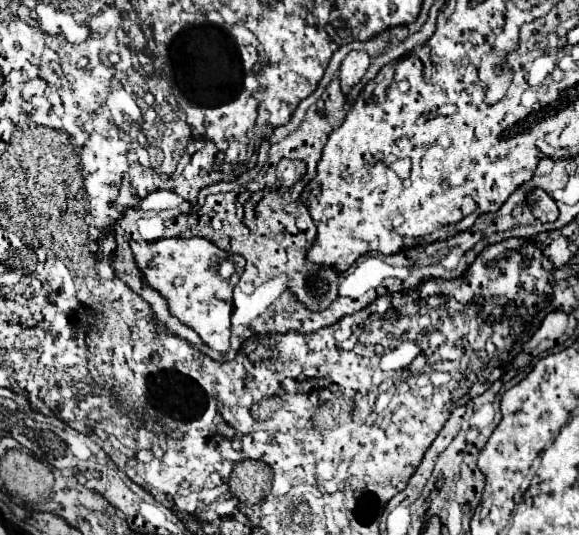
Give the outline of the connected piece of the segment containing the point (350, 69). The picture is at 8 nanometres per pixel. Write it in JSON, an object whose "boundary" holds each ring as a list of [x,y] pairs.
{"boundary":[[[351,50],[339,68],[341,88],[347,92],[353,84],[357,84],[363,78],[369,64],[371,64],[371,56],[365,50]]]}

